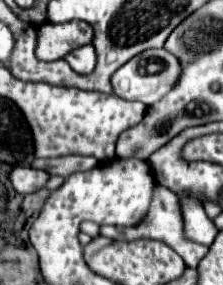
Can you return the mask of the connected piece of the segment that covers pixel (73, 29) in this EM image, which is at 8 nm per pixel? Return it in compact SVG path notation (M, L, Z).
M69 21L69 23L41 23L37 27L37 49L35 55L41 61L57 61L63 59L69 51L91 43L93 29L85 21Z

